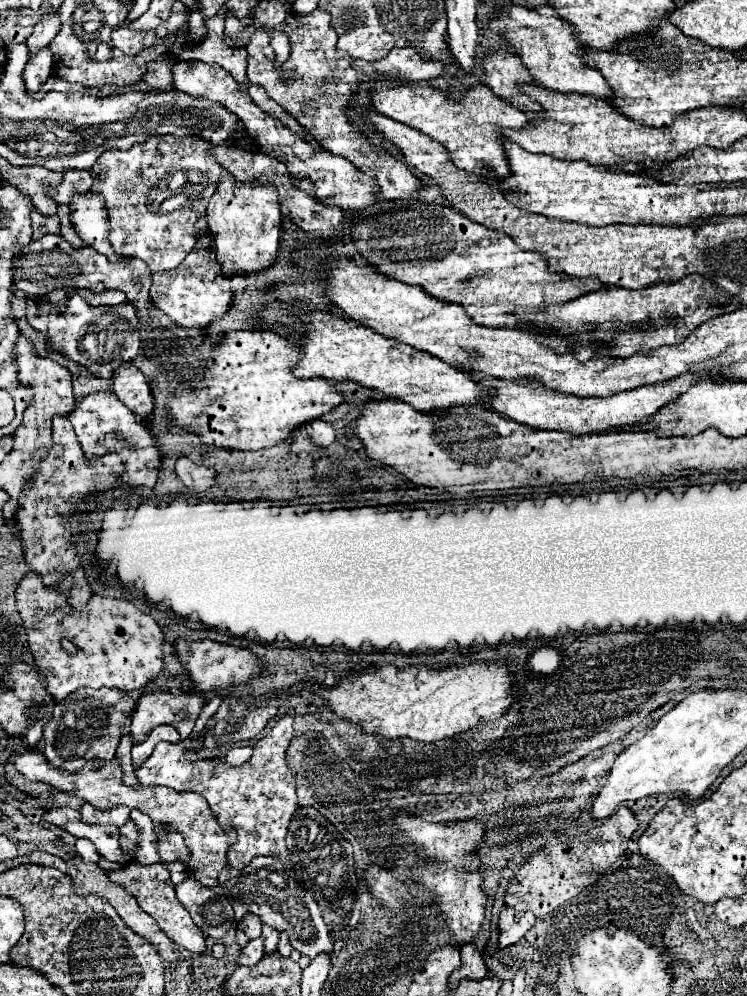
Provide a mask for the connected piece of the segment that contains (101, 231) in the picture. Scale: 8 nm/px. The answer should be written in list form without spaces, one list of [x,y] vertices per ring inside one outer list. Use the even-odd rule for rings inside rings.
[[[77,194],[71,200],[71,220],[73,226],[79,234],[79,238],[107,256],[113,262],[129,262],[129,256],[119,256],[113,246],[109,244],[109,224],[107,208],[101,196],[91,196],[91,194]]]

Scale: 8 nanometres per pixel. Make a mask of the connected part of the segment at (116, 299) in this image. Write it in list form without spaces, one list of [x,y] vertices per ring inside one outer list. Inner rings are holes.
[[[105,290],[105,292],[101,292],[101,294],[87,292],[87,302],[89,302],[89,304],[115,306],[115,304],[123,304],[123,302],[125,302],[125,294],[123,294],[121,290]]]

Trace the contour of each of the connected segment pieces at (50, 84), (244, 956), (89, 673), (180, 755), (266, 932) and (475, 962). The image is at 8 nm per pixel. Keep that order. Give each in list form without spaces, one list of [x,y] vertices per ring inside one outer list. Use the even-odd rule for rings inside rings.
[[[49,76],[49,80],[45,82],[45,86],[37,92],[37,94],[33,94],[35,98],[41,98],[45,92],[49,92],[49,90],[57,90],[57,92],[63,92],[65,94],[65,88],[69,88],[69,82],[63,82],[63,80],[59,80],[57,76]]]
[[[255,938],[255,940],[251,940],[241,950],[241,954],[237,958],[237,964],[241,964],[241,966],[255,966],[263,956],[265,956],[265,952],[263,952],[263,940]]]
[[[33,572],[25,574],[23,580],[19,582],[15,590],[17,598],[17,612],[23,620],[25,632],[27,632],[27,642],[29,650],[35,658],[35,664],[39,670],[47,676],[47,690],[55,700],[63,700],[69,696],[73,690],[81,686],[91,686],[91,688],[121,688],[121,690],[145,690],[161,672],[163,668],[163,632],[159,624],[145,612],[141,612],[133,602],[129,600],[117,600],[117,598],[103,598],[103,596],[91,596],[87,602],[87,608],[77,612],[75,608],[69,606],[69,590],[73,586],[73,578],[69,574],[63,576],[63,580],[57,586],[45,586],[41,578]],[[61,638],[69,638],[71,642],[77,644],[79,652],[77,656],[69,656],[67,652],[61,650]]]
[[[289,708],[275,722],[269,734],[255,744],[255,752],[249,762],[241,766],[231,766],[219,758],[201,760],[199,750],[193,748],[203,746],[207,732],[215,726],[215,718],[211,716],[197,738],[189,736],[187,740],[181,740],[177,744],[159,742],[153,754],[141,764],[141,768],[135,768],[135,776],[141,784],[161,784],[179,792],[191,790],[201,794],[209,802],[219,824],[223,828],[231,824],[237,830],[237,842],[229,850],[229,866],[241,870],[255,856],[273,856],[279,858],[285,867],[291,867],[291,860],[285,848],[285,834],[289,820],[297,810],[297,796],[295,778],[285,762],[285,756],[293,737],[294,717],[295,712]]]
[[[263,926],[263,934],[261,934],[261,938],[265,940],[265,952],[267,954],[271,954],[271,952],[275,952],[277,950],[277,942],[279,942],[279,932],[273,928],[273,926]]]
[[[473,944],[461,946],[461,968],[455,970],[453,976],[455,976],[455,980],[459,980],[459,978],[473,978],[473,980],[487,978],[487,968],[483,964],[481,952]]]

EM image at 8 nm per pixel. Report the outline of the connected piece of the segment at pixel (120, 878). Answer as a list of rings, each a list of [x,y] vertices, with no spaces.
[[[129,862],[123,870],[117,870],[117,872],[109,872],[111,880],[115,884],[121,884],[125,886],[139,902],[139,906],[151,914],[155,918],[155,922],[159,924],[159,928],[171,938],[175,940],[177,944],[185,946],[187,950],[195,952],[195,954],[201,954],[205,950],[205,936],[201,932],[201,928],[191,920],[187,908],[177,900],[175,896],[175,886],[169,884],[169,882],[161,882],[157,878],[169,878],[169,870],[165,864],[139,864],[139,862]]]

